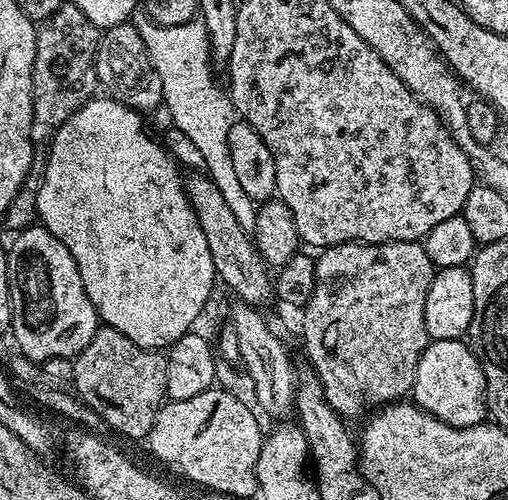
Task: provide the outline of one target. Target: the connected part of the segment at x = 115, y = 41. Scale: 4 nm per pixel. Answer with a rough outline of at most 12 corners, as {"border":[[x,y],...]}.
{"border":[[129,21],[101,35],[95,72],[141,114],[163,105],[160,72]]}

